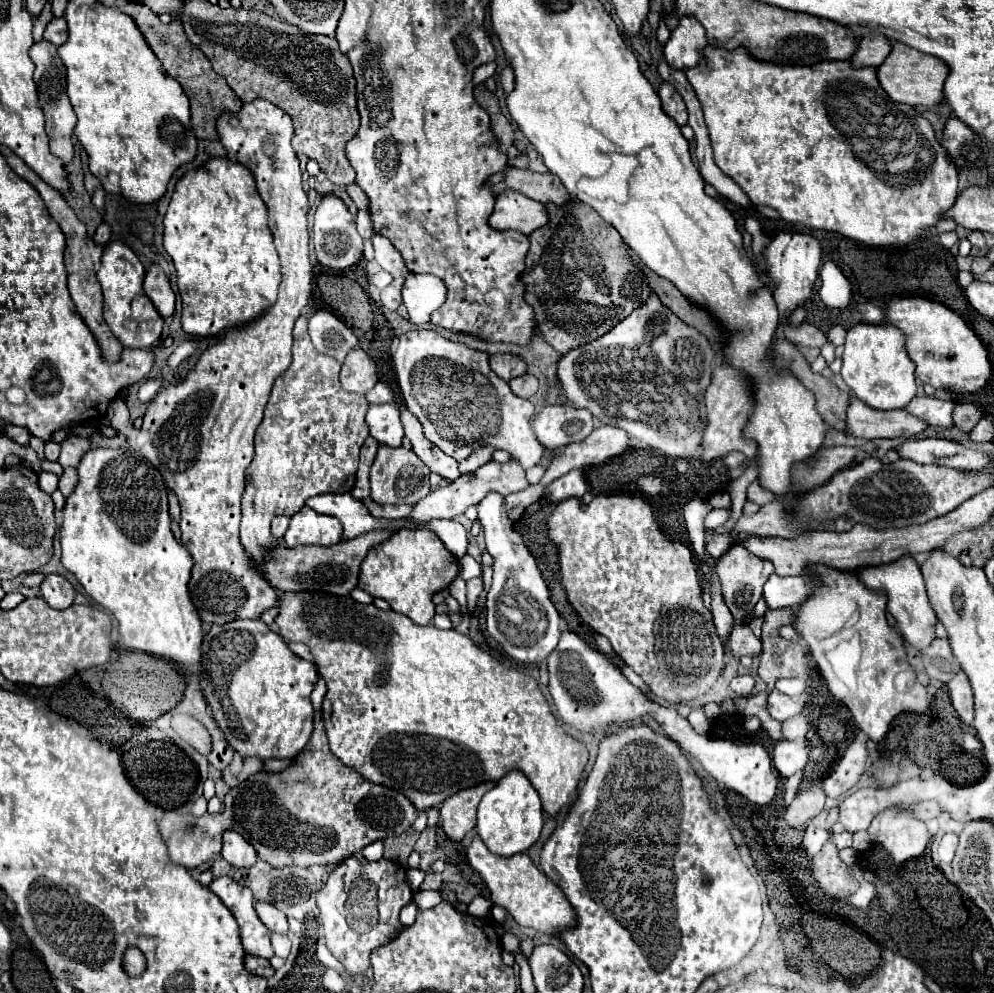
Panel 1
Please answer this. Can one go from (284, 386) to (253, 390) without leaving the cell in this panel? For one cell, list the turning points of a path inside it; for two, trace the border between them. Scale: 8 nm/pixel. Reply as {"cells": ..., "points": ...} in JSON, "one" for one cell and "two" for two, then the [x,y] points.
{"cells":"two","points":[[256,430],[263,420],[264,410],[269,402],[271,389],[277,377],[282,372],[285,372],[292,363],[292,348]]}

